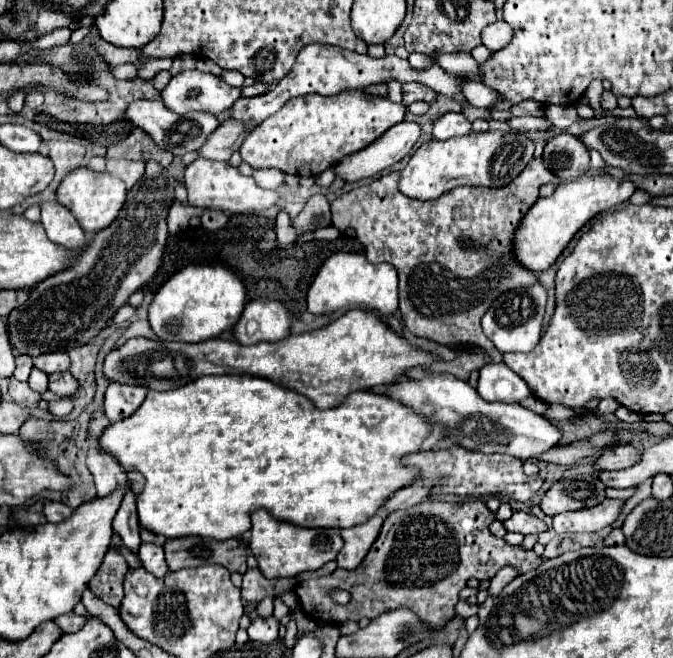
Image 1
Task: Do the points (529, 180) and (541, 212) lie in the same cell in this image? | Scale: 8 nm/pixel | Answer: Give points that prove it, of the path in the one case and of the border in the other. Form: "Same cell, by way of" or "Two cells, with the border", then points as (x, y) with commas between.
Two cells, with the border (538, 198), (533, 207), (529, 208), (529, 211), (521, 218), (520, 224), (513, 234), (512, 241), (512, 251), (520, 265), (538, 275)

